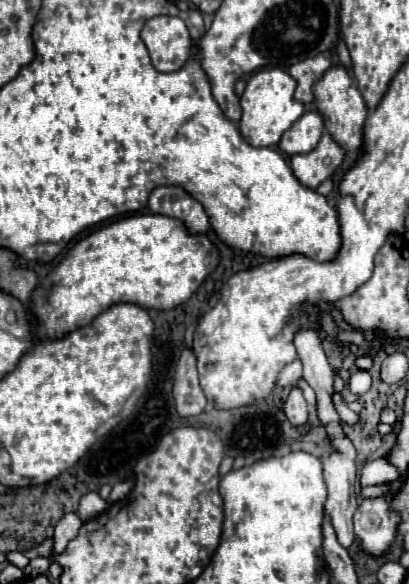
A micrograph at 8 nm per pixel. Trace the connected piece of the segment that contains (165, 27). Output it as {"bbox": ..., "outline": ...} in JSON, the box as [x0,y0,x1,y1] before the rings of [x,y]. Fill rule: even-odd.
{"bbox":[141,16,189,72],"outline":[[[155,16],[151,18],[141,32],[141,38],[149,50],[151,62],[159,72],[175,72],[181,70],[183,64],[189,60],[189,54],[181,58],[183,62],[173,62],[173,40],[181,40],[173,30],[173,16]]]}

